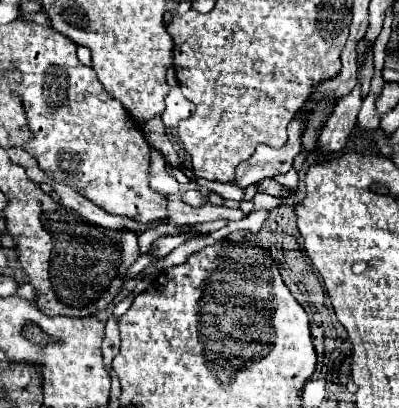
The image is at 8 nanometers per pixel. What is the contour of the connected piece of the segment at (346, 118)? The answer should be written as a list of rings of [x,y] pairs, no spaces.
[[[359,79],[355,89],[337,101],[333,115],[327,119],[327,123],[319,135],[319,143],[317,143],[321,147],[321,151],[337,153],[345,147],[347,135],[357,121],[361,103],[363,103],[363,95],[361,95],[361,79]]]

